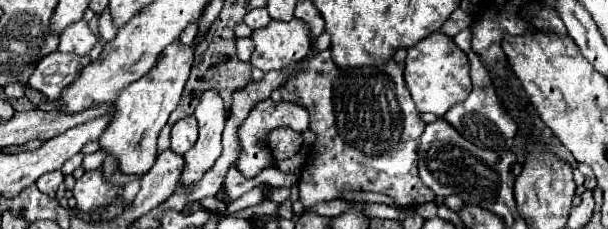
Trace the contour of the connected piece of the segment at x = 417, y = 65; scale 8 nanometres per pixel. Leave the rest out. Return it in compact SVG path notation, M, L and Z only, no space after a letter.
M432 33L408 49L404 79L416 107L422 113L434 113L438 117L442 117L452 105L466 101L468 93L472 91L468 57L444 33Z

